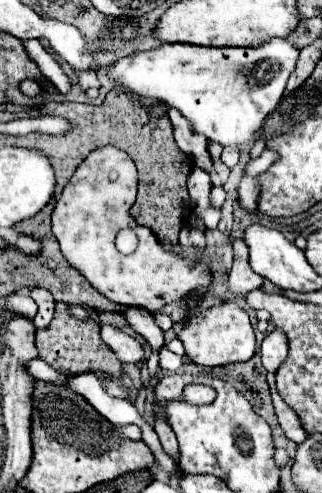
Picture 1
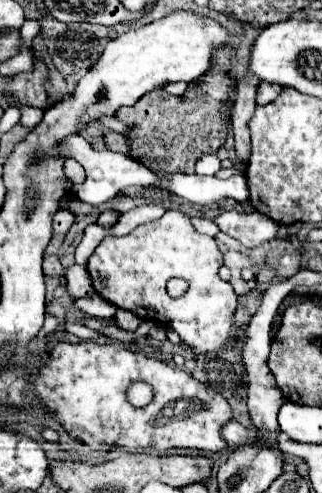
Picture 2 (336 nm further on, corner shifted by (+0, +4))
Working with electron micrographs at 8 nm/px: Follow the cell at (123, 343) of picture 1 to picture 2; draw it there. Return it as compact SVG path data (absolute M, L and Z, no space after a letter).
M119 310L117 314L115 314L115 322L117 322L117 326L119 328L123 328L123 330L137 330L137 326L141 324L141 318L137 318L137 316L133 316L131 312L125 312L125 310Z

